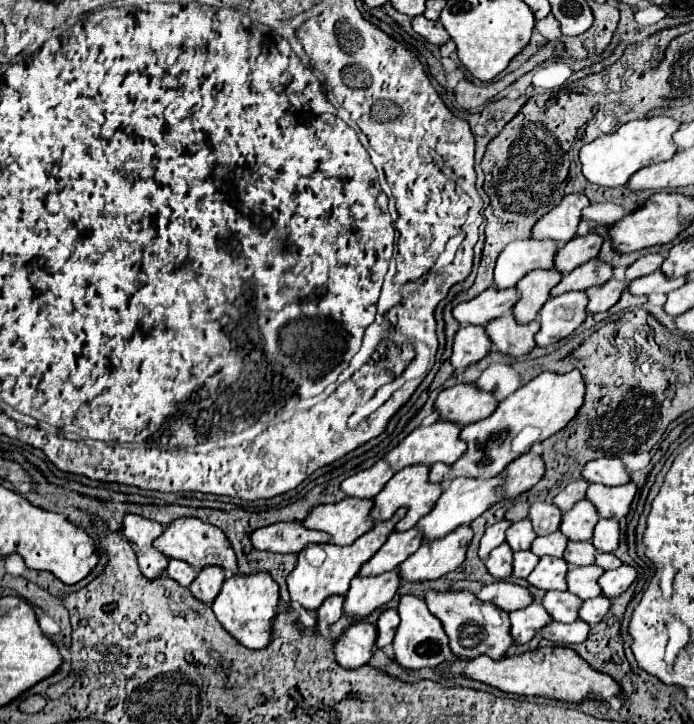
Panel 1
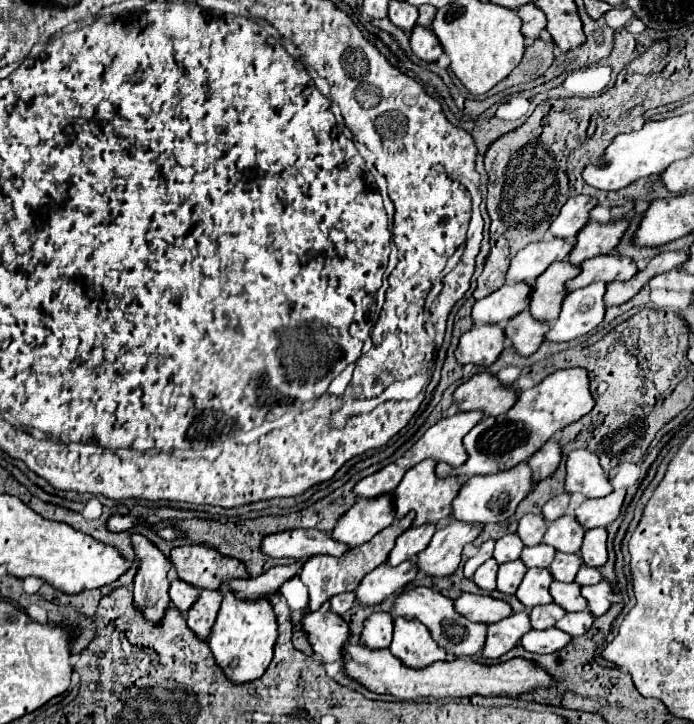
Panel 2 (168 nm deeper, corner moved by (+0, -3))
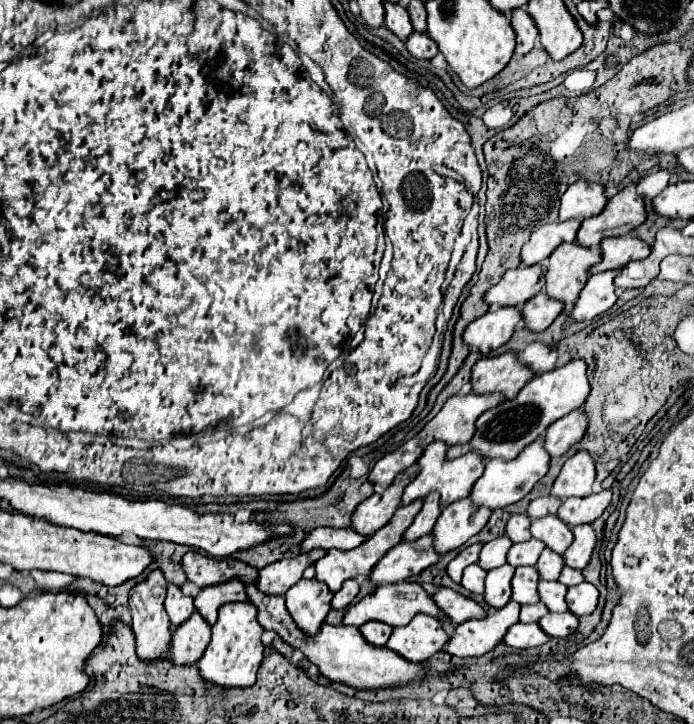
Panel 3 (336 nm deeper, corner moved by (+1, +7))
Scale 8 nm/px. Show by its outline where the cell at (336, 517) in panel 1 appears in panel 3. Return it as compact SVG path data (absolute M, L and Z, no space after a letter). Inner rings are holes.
M410 466L396 476L392 486L388 486L382 494L372 494L366 498L356 512L352 514L352 528L362 536L372 536L380 528L384 528L400 506L400 498L404 488L416 478L418 466Z

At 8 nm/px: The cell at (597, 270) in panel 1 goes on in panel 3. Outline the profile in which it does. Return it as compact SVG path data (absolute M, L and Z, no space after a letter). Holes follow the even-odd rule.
M618 236L604 238L602 242L602 260L590 268L590 274L604 270L614 270L626 266L630 260L642 260L650 254L650 246L636 236Z

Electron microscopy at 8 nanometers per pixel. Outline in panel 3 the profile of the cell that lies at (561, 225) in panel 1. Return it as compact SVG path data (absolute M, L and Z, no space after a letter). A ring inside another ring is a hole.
M578 180L568 186L568 190L560 198L560 220L586 220L588 216L596 216L604 210L608 198L604 194L604 186L598 182Z

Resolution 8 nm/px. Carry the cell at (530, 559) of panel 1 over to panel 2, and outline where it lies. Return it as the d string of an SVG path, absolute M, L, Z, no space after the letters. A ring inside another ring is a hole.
M511 560L509 564L501 564L499 574L497 574L497 588L505 594L515 594L527 568L521 564L521 560Z

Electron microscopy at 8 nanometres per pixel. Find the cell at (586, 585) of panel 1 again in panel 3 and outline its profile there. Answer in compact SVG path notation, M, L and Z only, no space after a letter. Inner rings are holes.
M538 582L538 594L540 594L540 602L544 602L544 606L548 606L550 612L566 612L568 604L564 600L566 594L566 586L560 582Z

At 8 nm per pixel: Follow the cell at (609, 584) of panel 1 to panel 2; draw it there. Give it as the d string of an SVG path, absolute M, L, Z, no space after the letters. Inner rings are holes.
M601 580L599 584L591 584L581 588L581 594L587 598L589 602L589 610L595 616L605 614L611 608L611 596L613 596L613 586L609 580Z

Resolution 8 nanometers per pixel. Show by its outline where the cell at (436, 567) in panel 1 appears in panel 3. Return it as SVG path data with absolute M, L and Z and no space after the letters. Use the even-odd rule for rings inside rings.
M462 498L448 504L442 510L432 532L436 540L436 550L440 554L446 554L462 546L468 538L472 538L486 526L490 514L492 510L484 506L474 506L470 498Z

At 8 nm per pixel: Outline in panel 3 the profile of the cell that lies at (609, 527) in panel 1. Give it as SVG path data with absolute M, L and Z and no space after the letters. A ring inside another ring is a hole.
M584 524L584 526L576 526L572 530L574 534L574 542L570 544L570 548L564 552L564 564L570 566L570 568L576 568L576 570L582 570L588 562L590 562L590 556L592 556L592 550L596 546L596 534L592 530L590 524Z

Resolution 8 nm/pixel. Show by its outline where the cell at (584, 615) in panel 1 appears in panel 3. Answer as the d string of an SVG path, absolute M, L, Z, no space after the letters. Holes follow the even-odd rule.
M562 612L562 614L546 614L544 618L540 618L538 626L550 636L550 638L566 638L570 634L574 634L576 626L578 626L578 618L574 614Z

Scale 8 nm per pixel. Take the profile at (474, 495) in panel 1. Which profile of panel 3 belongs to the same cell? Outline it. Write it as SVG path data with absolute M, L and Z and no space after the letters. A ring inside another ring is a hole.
M538 438L512 460L488 460L482 478L474 484L470 492L470 498L472 502L476 502L476 506L486 506L490 510L510 506L522 500L534 488L534 484L546 476L548 464L550 464L550 454L544 450L544 438Z

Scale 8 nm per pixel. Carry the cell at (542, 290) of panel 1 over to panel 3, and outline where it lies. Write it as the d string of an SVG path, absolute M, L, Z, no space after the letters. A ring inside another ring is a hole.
M578 242L558 246L548 258L546 294L572 306L588 280L588 270L600 262L600 248L586 248Z

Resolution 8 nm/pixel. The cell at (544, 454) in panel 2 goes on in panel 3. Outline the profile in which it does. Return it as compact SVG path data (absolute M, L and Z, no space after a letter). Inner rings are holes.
M574 410L572 414L560 418L560 422L554 422L546 430L546 444L544 448L552 458L560 458L564 452L568 452L574 444L578 444L584 438L584 430L588 428L588 418L584 410Z

